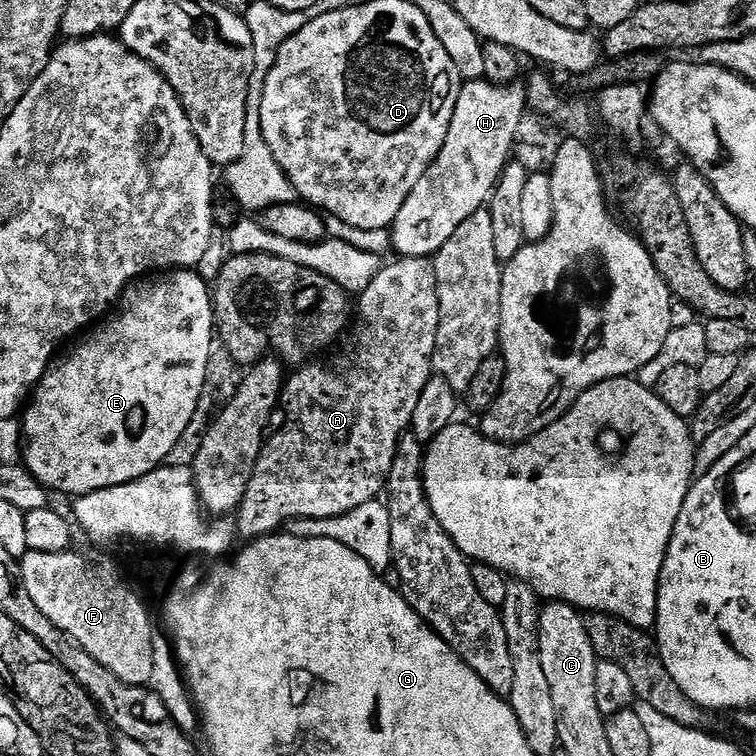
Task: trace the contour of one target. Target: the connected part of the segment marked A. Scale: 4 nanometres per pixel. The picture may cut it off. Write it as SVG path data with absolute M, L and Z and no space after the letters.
M405 256L394 260L393 264L385 263L370 286L359 294L360 321L357 322L356 329L354 324L347 333L340 356L329 355L324 358L329 360L309 362L297 367L293 371L296 373L287 377L282 393L282 412L284 408L288 421L281 432L273 431L267 437L256 469L252 471L252 480L248 483L244 501L238 509L238 532L241 537L245 536L245 541L251 542L258 536L275 533L280 523L281 527L285 522L296 520L300 516L310 515L315 520L341 516L377 499L385 491L396 447L400 437L409 431L412 415L418 407L418 404L410 406L410 400L419 399L418 388L394 386L394 382L380 378L380 372L384 372L384 360L378 360L382 358L380 340L384 340L384 332L388 334L392 330L424 328L430 334L430 330L438 326L435 263L422 257Z

